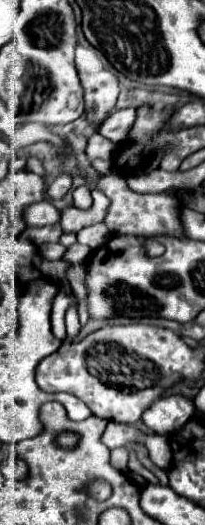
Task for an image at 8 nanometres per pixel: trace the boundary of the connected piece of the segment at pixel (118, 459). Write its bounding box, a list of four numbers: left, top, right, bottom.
[110,449,128,473]

